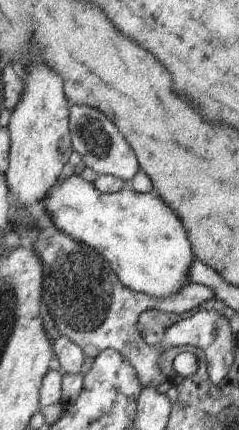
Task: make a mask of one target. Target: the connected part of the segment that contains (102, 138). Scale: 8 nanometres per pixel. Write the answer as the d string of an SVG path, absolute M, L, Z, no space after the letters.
M70 104L68 108L69 130L71 133L72 150L81 155L81 158L87 167L98 175L111 175L124 180L130 184L133 176L139 170L137 158L125 138L108 118L105 118L99 110L90 106Z

